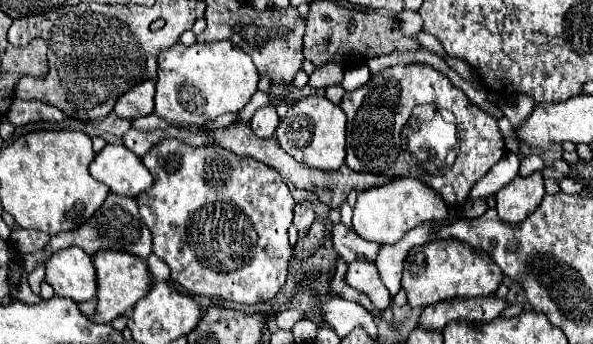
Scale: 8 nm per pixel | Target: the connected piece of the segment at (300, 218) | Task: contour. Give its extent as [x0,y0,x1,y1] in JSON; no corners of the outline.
[294,202,314,232]

